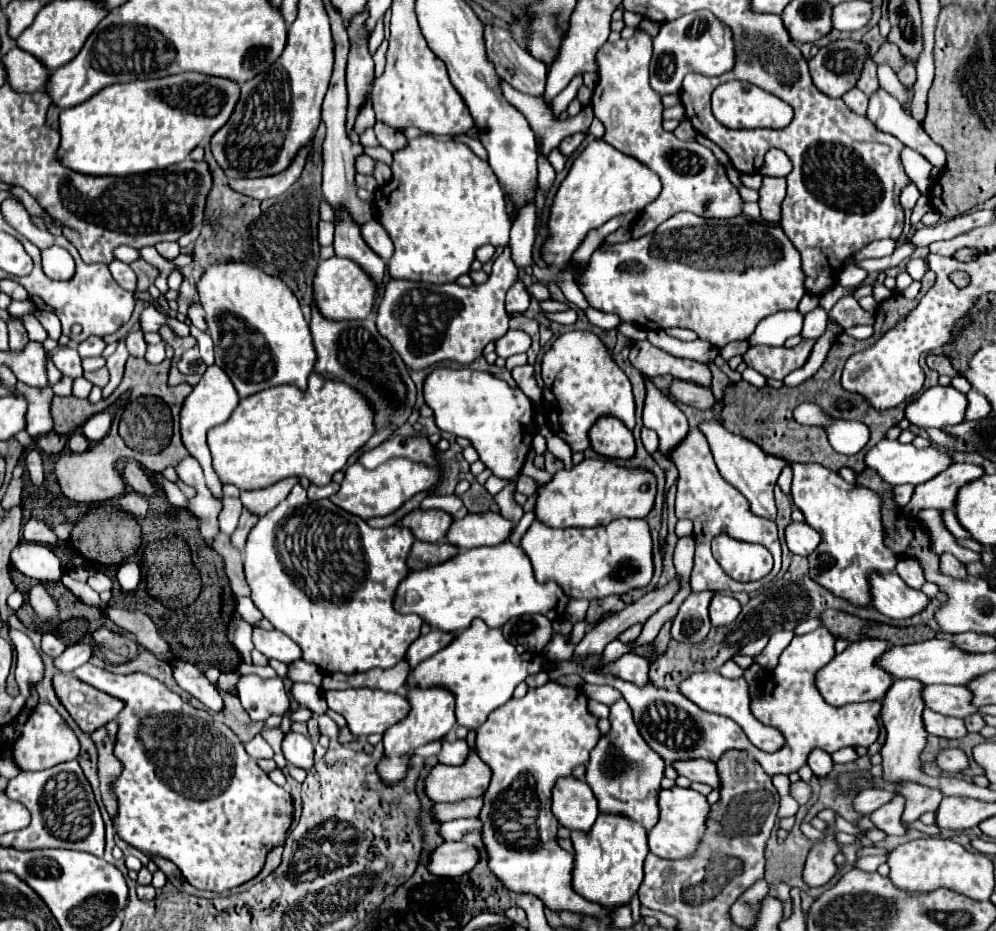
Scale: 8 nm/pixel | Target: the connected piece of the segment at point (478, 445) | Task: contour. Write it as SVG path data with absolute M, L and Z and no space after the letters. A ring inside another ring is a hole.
M434 368L424 380L424 400L434 410L436 426L442 432L468 438L494 476L512 478L522 470L532 448L536 422L532 400L518 386L508 386L488 372Z

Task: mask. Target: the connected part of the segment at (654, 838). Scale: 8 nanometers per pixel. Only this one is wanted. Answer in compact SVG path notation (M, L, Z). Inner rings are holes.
M674 786L670 790L660 792L658 806L660 806L660 820L648 832L650 852L654 852L656 856L666 858L666 860L678 860L678 858L688 856L696 848L696 844L704 832L704 826L706 826L706 818L708 818L708 810L710 810L706 796L702 796L690 788Z

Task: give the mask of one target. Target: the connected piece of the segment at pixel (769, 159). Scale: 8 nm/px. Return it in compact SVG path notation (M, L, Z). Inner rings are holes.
M770 148L766 152L764 166L762 166L760 172L766 174L766 176L788 176L790 170L792 170L792 162L786 156L786 152L782 152L778 148Z

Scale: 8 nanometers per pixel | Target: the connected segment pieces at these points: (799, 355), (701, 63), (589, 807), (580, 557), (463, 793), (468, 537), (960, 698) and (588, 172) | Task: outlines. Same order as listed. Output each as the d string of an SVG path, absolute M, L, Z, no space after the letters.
M802 340L794 348L774 348L774 346L750 346L744 354L744 362L766 378L784 380L796 368L802 368L814 348L814 340Z
M698 10L666 22L660 26L654 38L654 52L650 60L650 86L656 92L676 94L684 76L688 72L698 72L704 76L722 76L730 72L736 64L736 48L732 30L718 20L710 10Z
M574 776L558 778L552 788L552 812L570 830L590 830L598 816L598 802L590 786Z
M618 518L606 526L594 528L548 528L542 522L534 520L528 532L522 536L522 550L532 562L534 578L538 582L556 582L568 598L586 598L586 600L600 600L610 594L624 594L632 588L648 586L652 578L652 538L648 524L642 518Z
M470 730L466 740L470 744L470 760L462 768L438 764L424 780L424 792L432 802L458 802L466 798L480 798L490 784L490 768L476 756L476 731Z
M496 512L466 514L462 520L454 520L446 532L446 540L460 550L478 548L478 546L496 546L502 544L514 524L504 520Z
M944 684L924 686L922 698L928 708L946 716L964 718L976 710L972 706L972 692L966 686L944 686Z
M592 140L574 160L568 176L556 192L548 220L550 236L542 246L544 260L556 268L566 266L590 228L598 228L606 220L626 212L640 212L658 194L660 178L646 164L616 150L606 140Z

